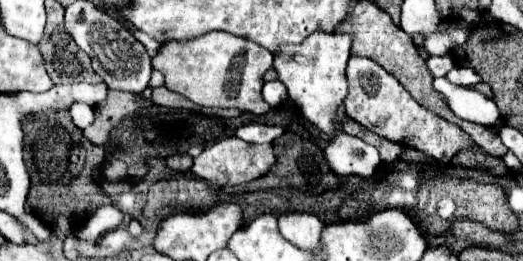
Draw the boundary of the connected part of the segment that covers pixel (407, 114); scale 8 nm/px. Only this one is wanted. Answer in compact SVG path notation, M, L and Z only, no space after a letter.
M352 57L348 61L346 79L348 79L348 95L344 99L346 113L350 119L364 125L372 133L378 133L380 137L400 143L404 147L418 149L442 163L448 163L463 149L477 147L470 136L457 125L418 105L408 95L408 91L376 61L364 57Z

